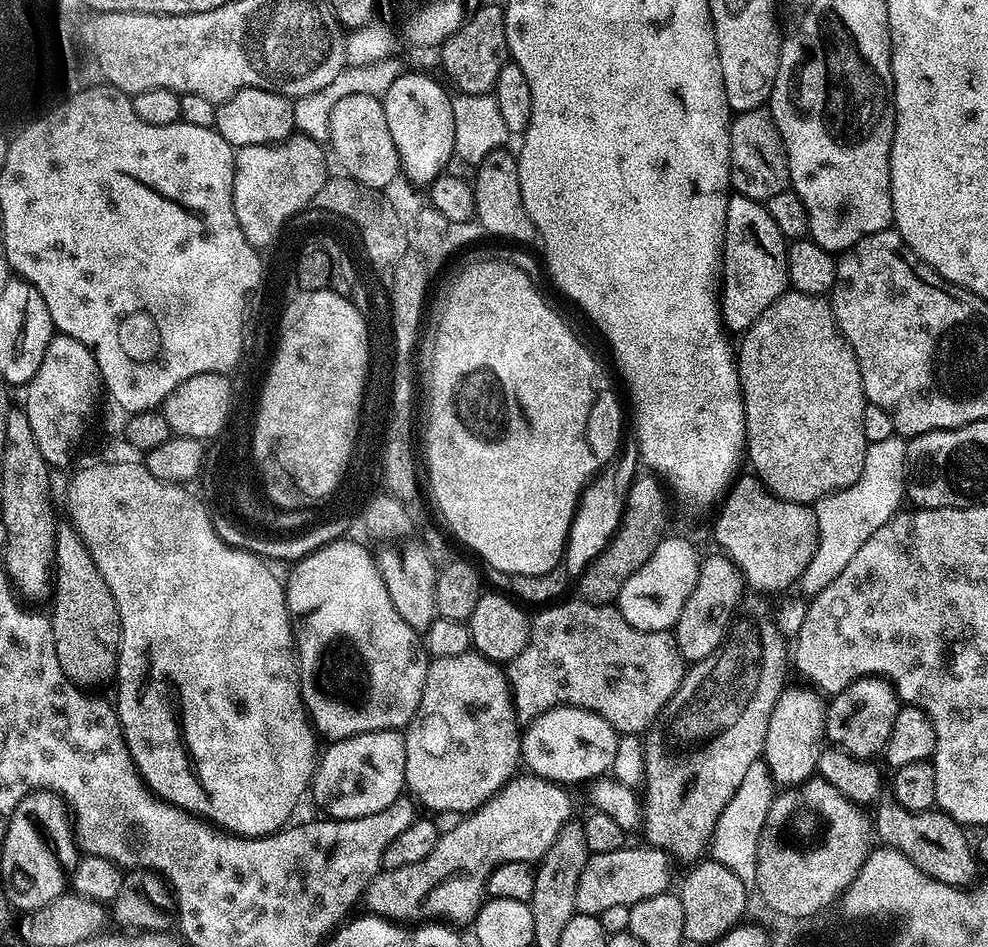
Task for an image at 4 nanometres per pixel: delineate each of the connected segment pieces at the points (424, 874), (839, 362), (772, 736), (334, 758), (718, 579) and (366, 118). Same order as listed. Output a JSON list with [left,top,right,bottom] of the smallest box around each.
[[366,774,573,921],[735,290,868,505],[762,687,826,786],[310,730,406,820],[674,554,746,665],[326,94,401,189]]

